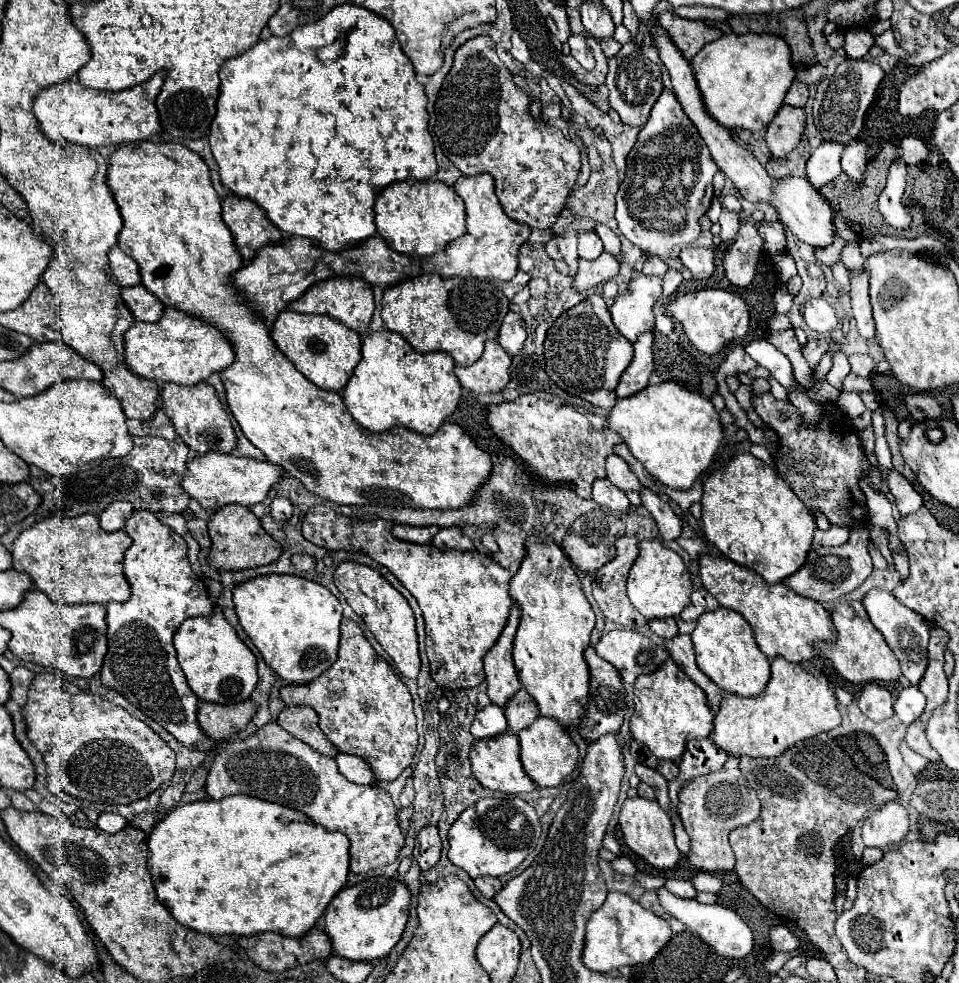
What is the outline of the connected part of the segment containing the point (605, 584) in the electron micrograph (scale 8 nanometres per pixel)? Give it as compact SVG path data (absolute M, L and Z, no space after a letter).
M627 535L617 539L617 543L615 543L617 545L617 555L609 563L605 563L601 569L597 569L593 573L593 599L597 601L601 613L609 621L613 621L613 623L617 623L621 627L627 627L627 629L639 629L639 627L647 625L647 619L639 615L639 611L631 605L631 601L629 601L627 593L625 593L625 581L627 581L629 567L633 565L633 559L639 555L637 543L639 543L639 539L627 537Z

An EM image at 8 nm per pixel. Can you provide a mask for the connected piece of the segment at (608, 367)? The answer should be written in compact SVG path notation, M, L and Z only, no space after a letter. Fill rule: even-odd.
M589 295L585 301L563 311L547 331L545 361L547 373L555 385L571 395L609 411L617 401L615 387L621 371L633 359L631 343L615 329L609 309L601 295Z

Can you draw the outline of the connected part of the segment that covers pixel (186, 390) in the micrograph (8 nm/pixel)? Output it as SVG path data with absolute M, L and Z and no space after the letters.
M165 383L163 393L161 393L161 409L173 423L177 435L197 455L205 455L209 451L231 453L237 447L237 435L233 431L231 419L229 419L227 411L221 407L217 393L211 385L199 383L193 387L183 387L183 385L175 385L175 383Z

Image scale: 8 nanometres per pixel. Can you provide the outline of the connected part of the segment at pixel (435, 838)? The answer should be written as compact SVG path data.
M427 825L419 831L417 839L415 839L415 849L413 849L413 857L419 861L421 871L431 869L433 865L437 865L441 855L441 837L439 837L439 829L435 825Z

